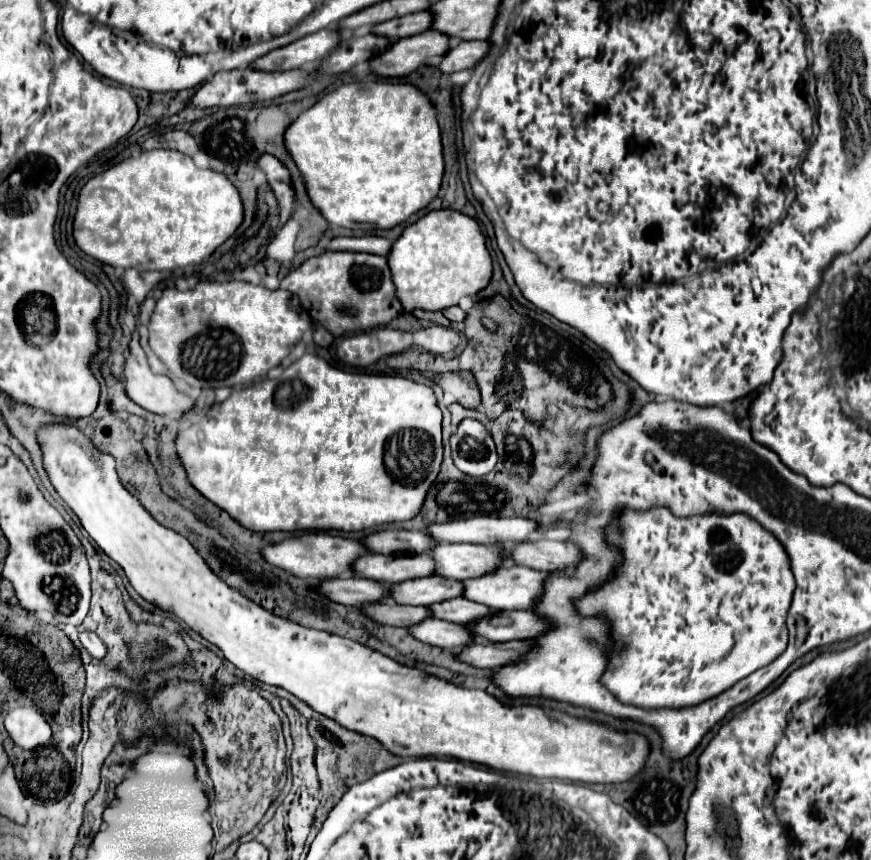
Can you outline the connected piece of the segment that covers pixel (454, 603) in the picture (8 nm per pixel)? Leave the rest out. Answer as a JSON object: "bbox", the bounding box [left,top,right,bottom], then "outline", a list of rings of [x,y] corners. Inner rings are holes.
{"bbox":[431,598,493,624],"outline":[[[467,598],[445,600],[439,604],[433,604],[431,610],[435,612],[437,618],[447,622],[457,622],[457,624],[473,624],[475,620],[481,620],[493,612],[485,604],[475,604],[473,600],[467,600]]]}

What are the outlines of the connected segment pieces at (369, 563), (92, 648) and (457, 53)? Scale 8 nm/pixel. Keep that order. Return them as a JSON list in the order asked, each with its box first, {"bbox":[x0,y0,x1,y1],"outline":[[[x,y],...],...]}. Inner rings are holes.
[{"bbox":[355,554,435,588],"outline":[[[369,554],[361,556],[355,562],[355,572],[390,588],[405,580],[433,576],[435,560],[431,560],[431,554],[401,554],[401,556]]]},{"bbox":[79,632,105,658],"outline":[[[81,632],[79,640],[83,644],[83,648],[93,656],[93,658],[103,658],[105,656],[105,646],[103,642],[97,638],[95,632]]]},{"bbox":[439,42,491,74],"outline":[[[461,42],[457,46],[453,46],[447,56],[443,58],[443,62],[439,64],[441,72],[451,74],[451,72],[459,72],[459,70],[467,70],[467,68],[475,68],[491,50],[491,42]]]}]

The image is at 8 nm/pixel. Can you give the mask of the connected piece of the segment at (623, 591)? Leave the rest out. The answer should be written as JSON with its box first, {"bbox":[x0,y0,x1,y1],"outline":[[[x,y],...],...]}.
{"bbox":[577,508,795,708],"outline":[[[653,508],[649,512],[625,512],[615,526],[623,526],[623,534],[617,532],[617,528],[607,530],[607,538],[621,546],[625,552],[625,564],[621,566],[619,574],[613,578],[613,582],[605,584],[593,594],[587,594],[583,600],[577,602],[577,610],[583,616],[607,616],[611,620],[613,638],[617,642],[617,648],[609,652],[611,664],[609,670],[603,676],[603,684],[625,704],[637,704],[641,708],[685,708],[695,706],[699,702],[705,702],[723,690],[731,688],[741,678],[749,676],[751,672],[767,666],[773,662],[785,648],[787,648],[787,626],[785,618],[791,606],[793,590],[795,590],[795,578],[789,566],[789,556],[783,552],[783,546],[779,546],[779,540],[763,530],[755,520],[749,516],[691,516],[691,518],[677,518],[667,508]]]}

